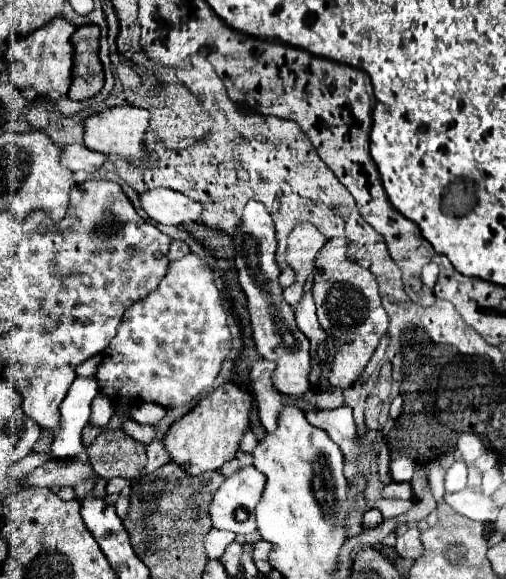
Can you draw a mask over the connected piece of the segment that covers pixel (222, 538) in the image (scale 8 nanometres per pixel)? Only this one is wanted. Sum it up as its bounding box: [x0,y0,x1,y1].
[204,528,236,560]

